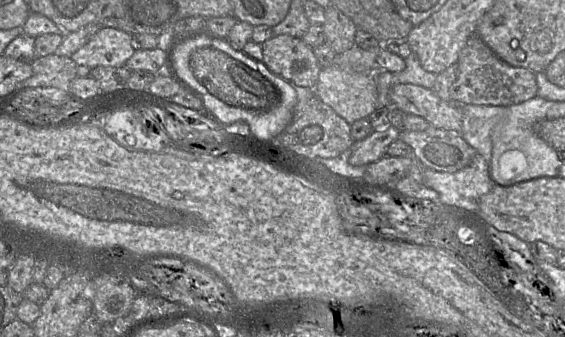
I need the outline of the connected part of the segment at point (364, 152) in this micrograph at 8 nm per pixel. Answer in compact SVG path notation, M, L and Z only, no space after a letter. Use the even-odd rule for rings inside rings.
M390 125L375 129L366 138L355 141L350 148L349 163L352 166L366 166L386 155L391 143L398 140L400 131Z

